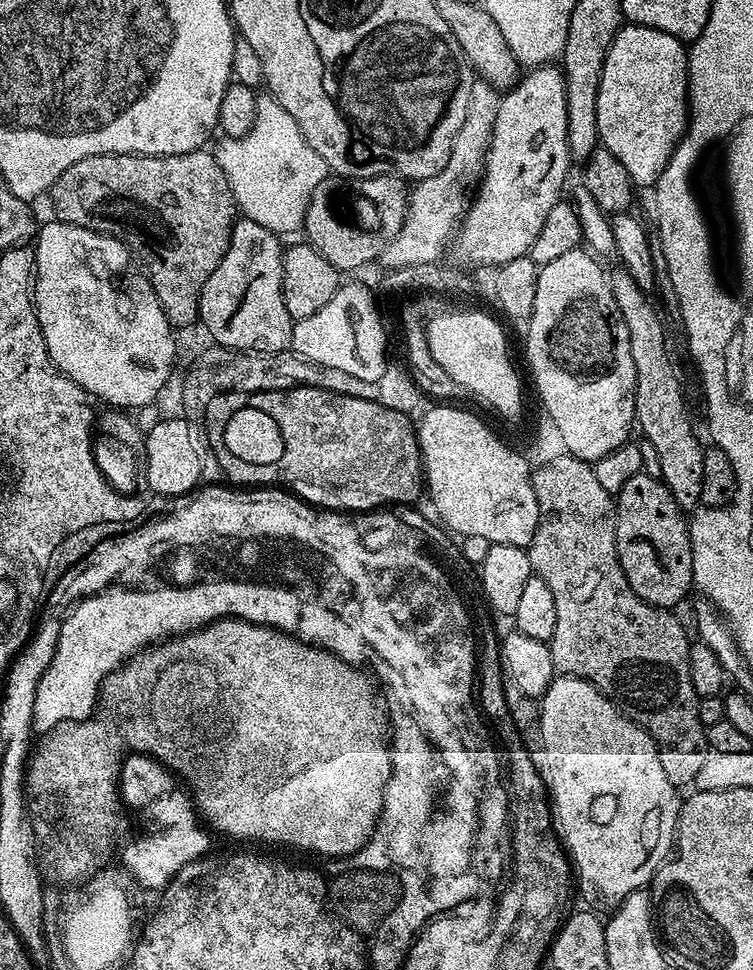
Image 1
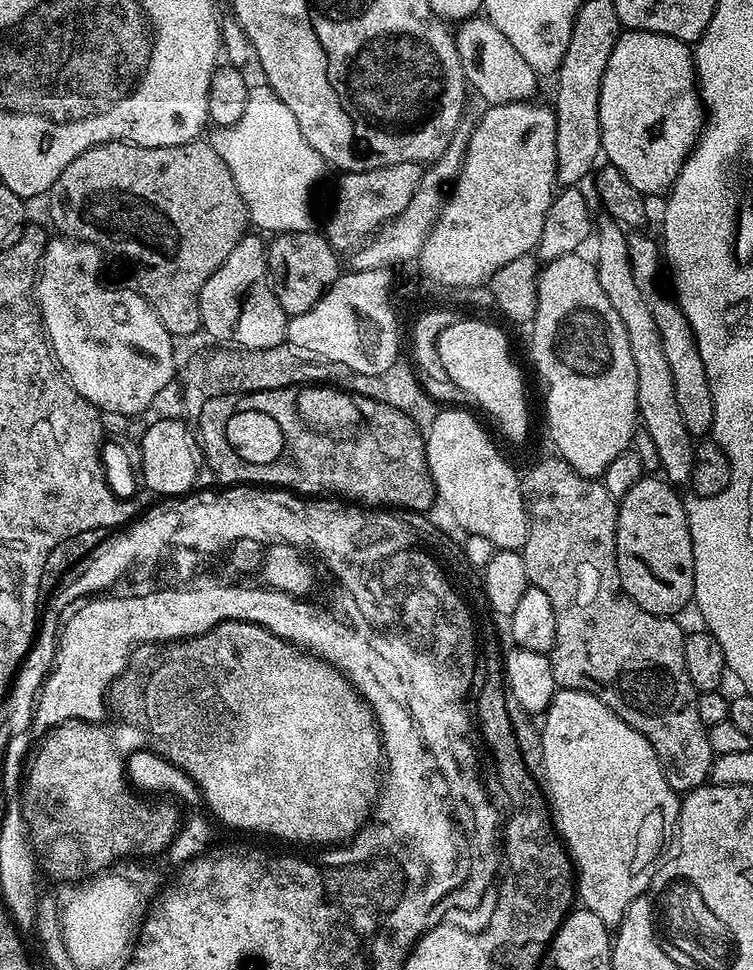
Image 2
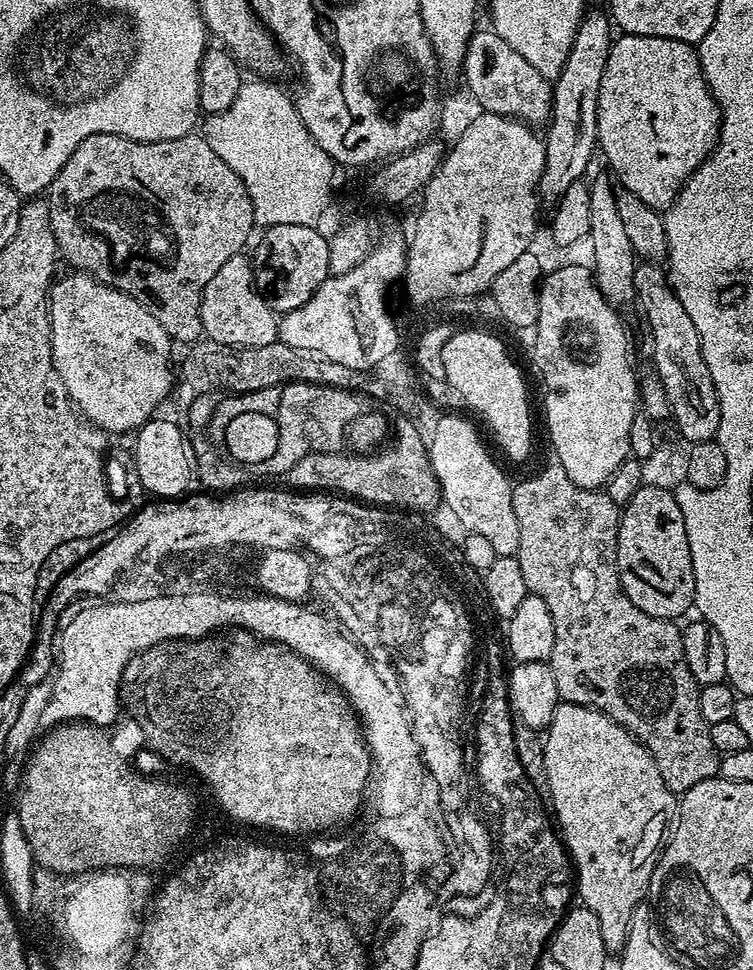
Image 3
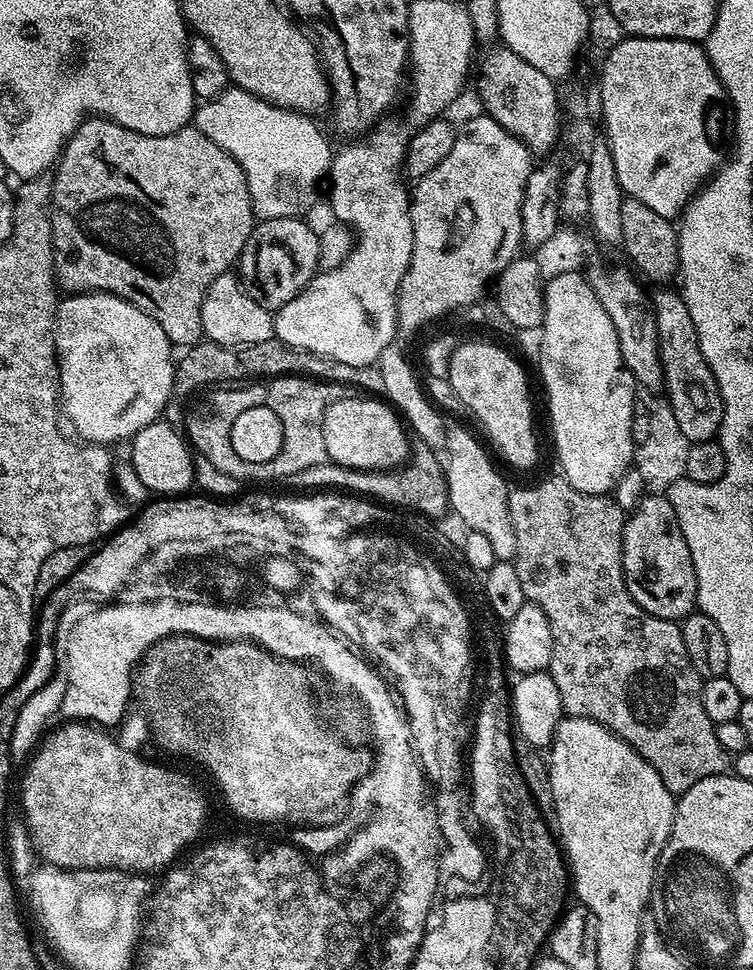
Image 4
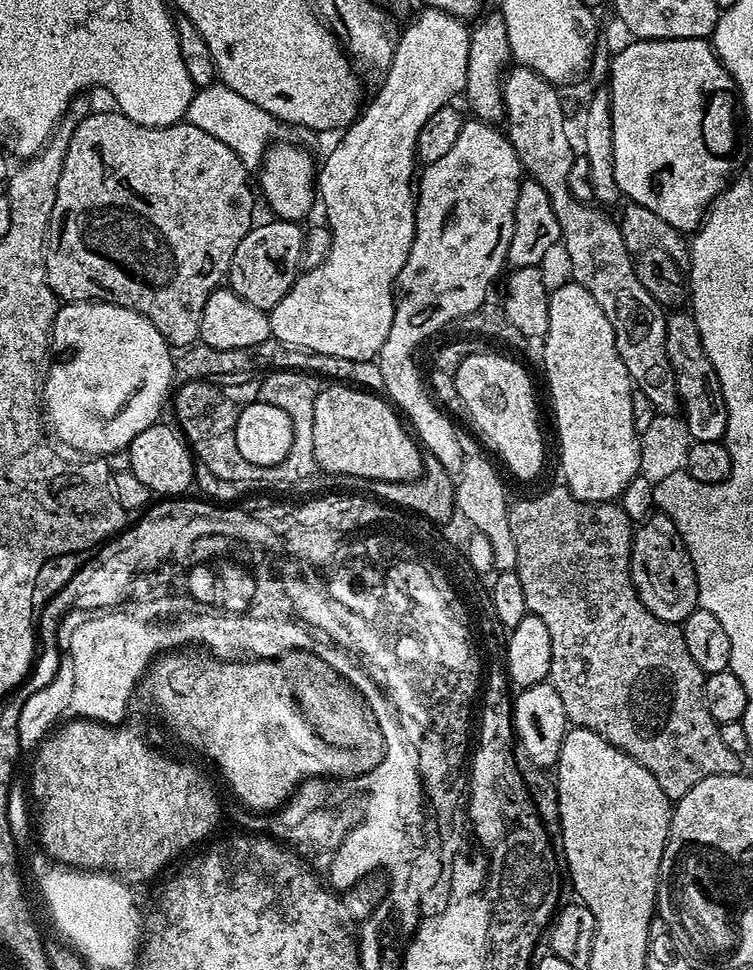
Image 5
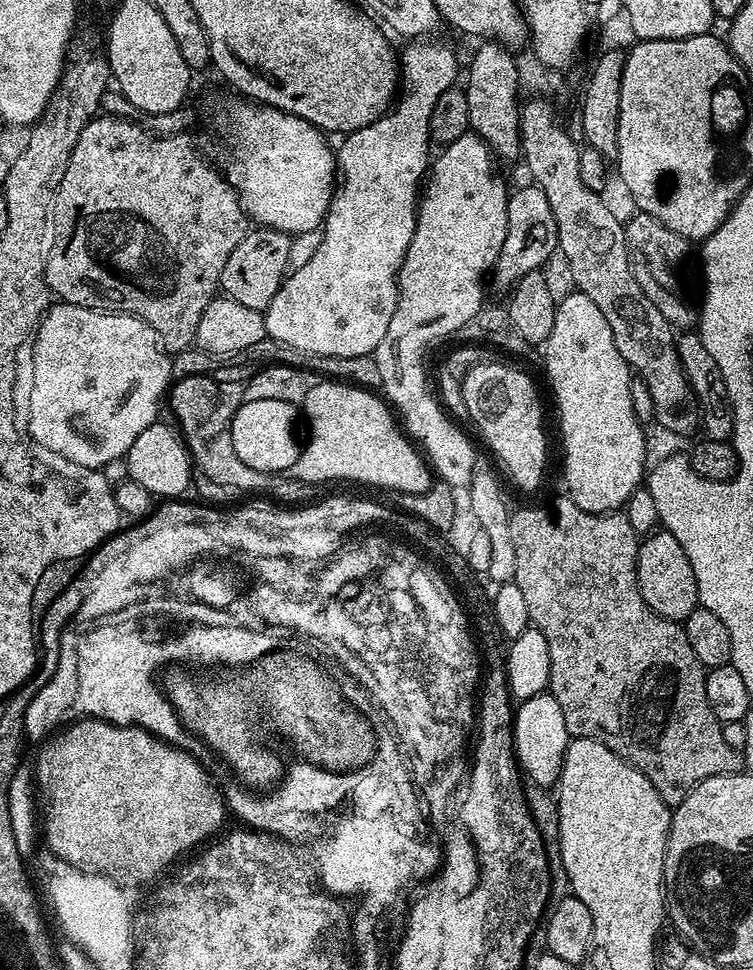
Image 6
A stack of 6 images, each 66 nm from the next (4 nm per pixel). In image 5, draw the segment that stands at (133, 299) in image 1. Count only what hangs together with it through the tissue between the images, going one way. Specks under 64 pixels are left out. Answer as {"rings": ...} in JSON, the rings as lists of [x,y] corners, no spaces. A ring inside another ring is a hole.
{"rings":[[[91,300],[68,302],[57,307],[50,344],[53,349],[68,352],[68,357],[47,365],[42,380],[42,412],[47,427],[56,431],[62,443],[80,452],[76,454],[107,458],[112,452],[125,451],[142,430],[159,421],[160,411],[169,403],[174,388],[174,352],[154,322],[117,304]]]}

